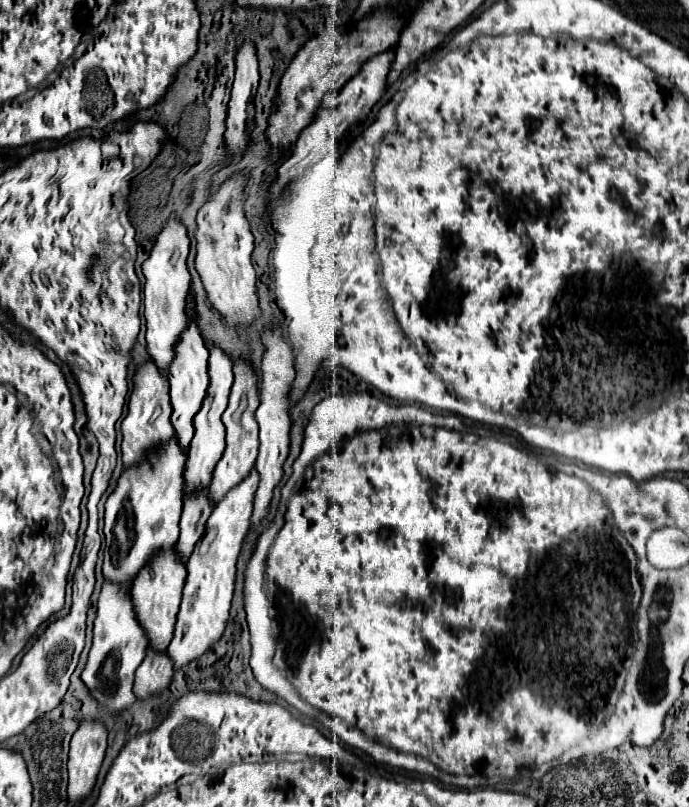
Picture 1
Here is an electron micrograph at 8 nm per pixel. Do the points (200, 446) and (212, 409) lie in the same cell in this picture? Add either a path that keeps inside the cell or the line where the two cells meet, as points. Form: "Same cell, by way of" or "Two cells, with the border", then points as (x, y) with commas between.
Same cell, by way of (207, 442)

